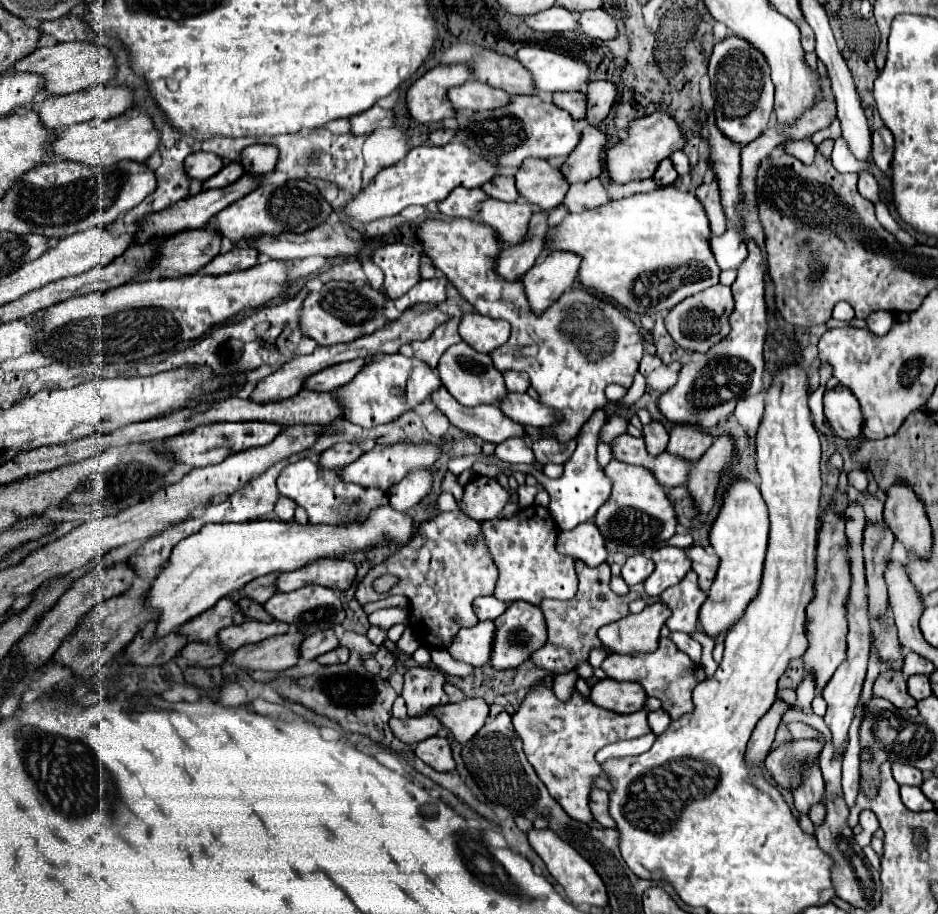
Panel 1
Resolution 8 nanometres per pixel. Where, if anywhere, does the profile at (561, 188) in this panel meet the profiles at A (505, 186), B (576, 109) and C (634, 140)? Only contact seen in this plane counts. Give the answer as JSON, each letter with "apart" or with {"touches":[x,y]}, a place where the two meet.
{"A":{"touches":[516,186]},"B":"apart","C":"apart"}

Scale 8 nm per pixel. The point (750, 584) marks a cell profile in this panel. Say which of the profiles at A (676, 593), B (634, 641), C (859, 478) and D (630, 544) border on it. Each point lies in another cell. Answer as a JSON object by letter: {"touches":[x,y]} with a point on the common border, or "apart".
{"A":{"touches":[699,610]},"B":"apart","C":"apart","D":"apart"}

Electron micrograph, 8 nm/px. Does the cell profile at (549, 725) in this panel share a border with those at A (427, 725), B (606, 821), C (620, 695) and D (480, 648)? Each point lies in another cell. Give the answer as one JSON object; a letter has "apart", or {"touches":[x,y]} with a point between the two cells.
{"A":"apart","B":{"touches":[589,805]},"C":{"touches":[612,710]},"D":"apart"}

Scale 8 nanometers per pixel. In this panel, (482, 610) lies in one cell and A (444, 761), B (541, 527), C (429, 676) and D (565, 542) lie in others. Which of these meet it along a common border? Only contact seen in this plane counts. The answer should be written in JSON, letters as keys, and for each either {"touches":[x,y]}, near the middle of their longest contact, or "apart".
{"A":"apart","B":{"touches":[499,599]},"C":"apart","D":"apart"}

